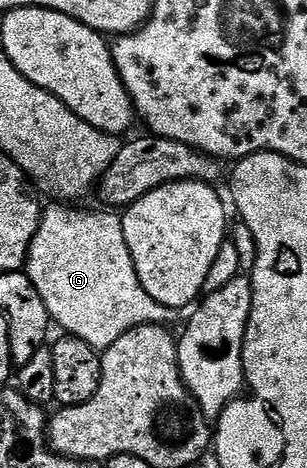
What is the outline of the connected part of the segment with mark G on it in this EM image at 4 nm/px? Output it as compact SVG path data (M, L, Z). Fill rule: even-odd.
M66 204L51 206L54 206L51 210L49 207L42 211L42 222L30 245L24 272L30 277L32 284L36 284L36 292L40 292L40 300L44 300L44 308L48 308L51 323L57 329L59 326L69 337L84 340L84 344L88 344L93 350L104 352L109 346L116 344L116 340L120 340L124 332L132 332L132 328L166 326L176 318L175 311L152 300L152 296L144 292L140 276L136 276L132 252L128 252L128 240L124 240L121 217L117 213L70 210L74 208Z

